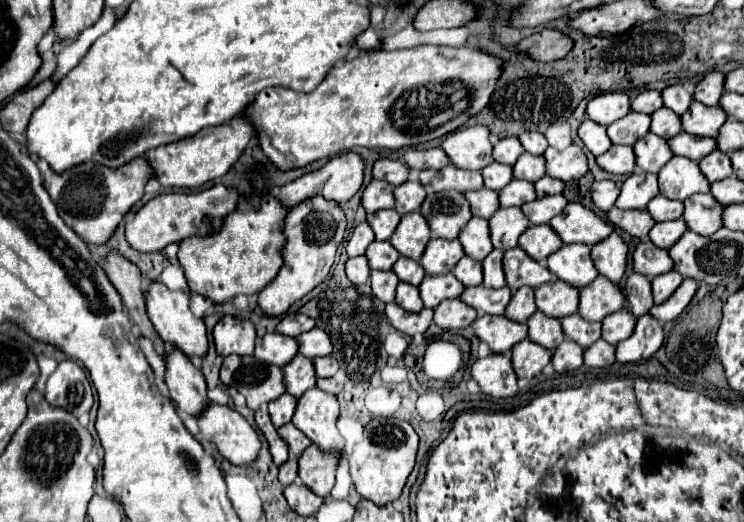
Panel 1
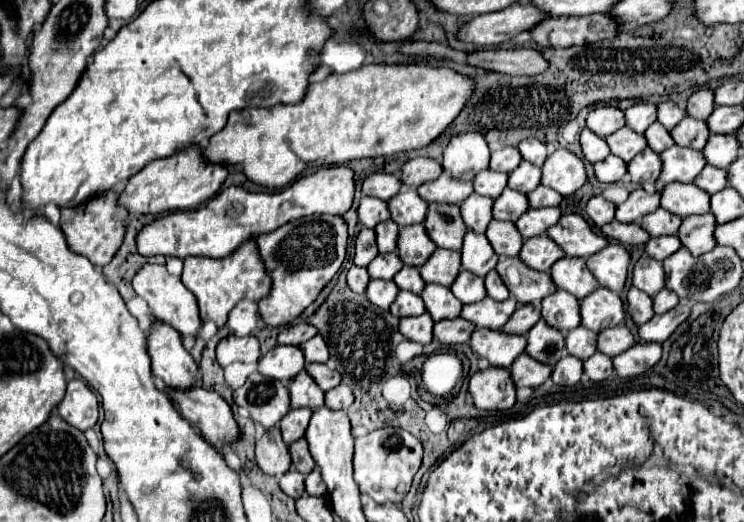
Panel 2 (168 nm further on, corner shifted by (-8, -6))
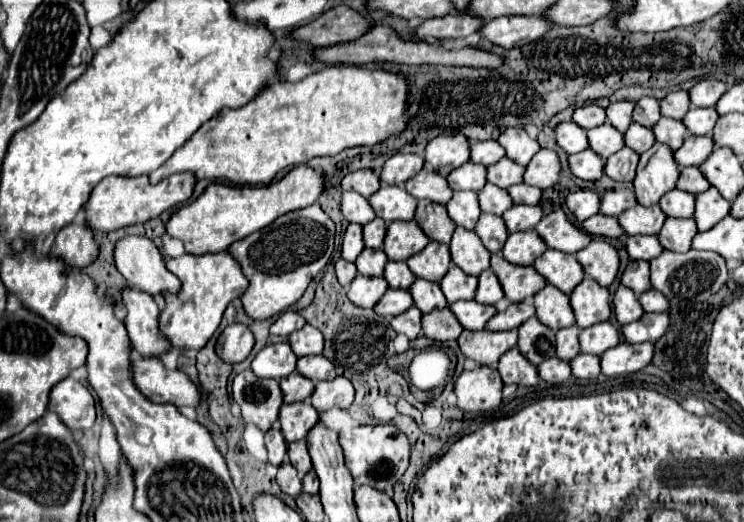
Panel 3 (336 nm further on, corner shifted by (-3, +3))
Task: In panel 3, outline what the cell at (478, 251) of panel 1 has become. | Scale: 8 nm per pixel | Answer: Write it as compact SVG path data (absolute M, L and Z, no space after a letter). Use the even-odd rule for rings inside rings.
M456 227L450 241L450 255L454 265L460 267L466 275L480 275L490 267L490 253L484 249L474 231Z

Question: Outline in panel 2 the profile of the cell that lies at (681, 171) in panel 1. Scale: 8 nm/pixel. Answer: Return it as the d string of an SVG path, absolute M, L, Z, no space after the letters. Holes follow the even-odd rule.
M669 182L661 192L661 208L677 214L679 218L687 218L691 214L707 214L709 212L709 194L693 186L693 182Z

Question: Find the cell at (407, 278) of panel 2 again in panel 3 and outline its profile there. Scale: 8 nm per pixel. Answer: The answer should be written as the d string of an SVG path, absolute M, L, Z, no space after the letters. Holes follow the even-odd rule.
M388 261L384 269L384 279L390 289L408 289L416 281L406 261Z

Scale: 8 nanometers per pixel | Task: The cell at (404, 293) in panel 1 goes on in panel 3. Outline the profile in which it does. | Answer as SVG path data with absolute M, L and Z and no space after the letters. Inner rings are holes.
M388 289L382 299L374 305L374 313L382 317L396 317L412 307L412 297L404 289Z

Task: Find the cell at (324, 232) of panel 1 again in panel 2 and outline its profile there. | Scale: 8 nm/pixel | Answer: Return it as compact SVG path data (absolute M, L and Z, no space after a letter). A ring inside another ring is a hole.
M331 214L303 216L269 234L261 234L257 244L265 268L269 268L273 276L273 288L269 296L259 302L259 314L269 326L285 326L315 302L319 292L339 272L347 252L347 224L341 216Z

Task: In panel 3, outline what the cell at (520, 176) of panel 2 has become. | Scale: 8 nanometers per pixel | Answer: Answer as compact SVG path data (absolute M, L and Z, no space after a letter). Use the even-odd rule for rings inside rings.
M502 157L498 163L486 167L488 183L492 183L500 189L508 189L510 185L520 183L522 175L524 175L524 167L516 165L514 161L508 161L508 157Z

